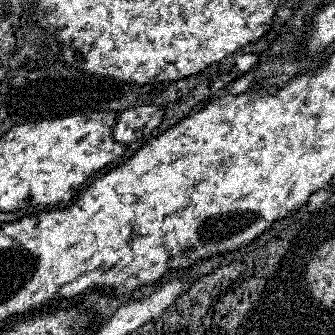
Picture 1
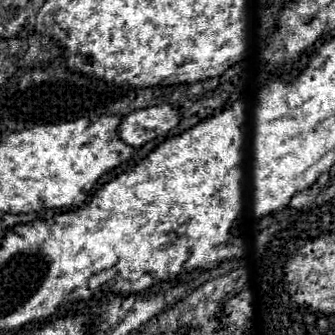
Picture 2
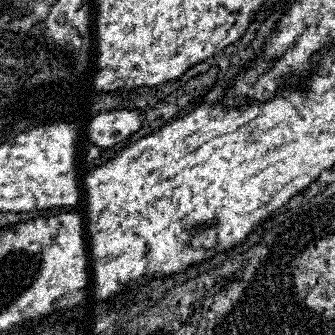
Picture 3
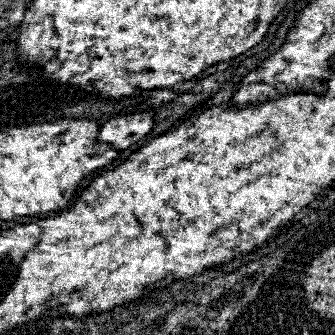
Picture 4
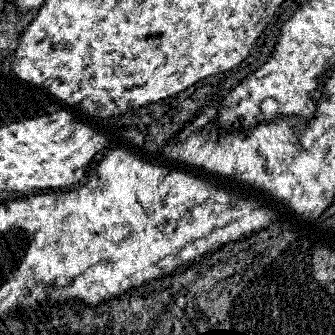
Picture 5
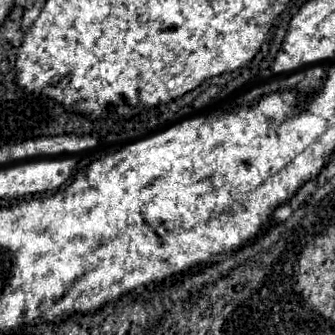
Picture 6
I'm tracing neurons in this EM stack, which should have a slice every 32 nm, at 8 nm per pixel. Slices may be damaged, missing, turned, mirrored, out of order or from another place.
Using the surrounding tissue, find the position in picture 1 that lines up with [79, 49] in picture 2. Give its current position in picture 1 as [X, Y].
[71, 48]

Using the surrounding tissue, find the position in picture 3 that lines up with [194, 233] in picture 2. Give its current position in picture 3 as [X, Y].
[149, 234]

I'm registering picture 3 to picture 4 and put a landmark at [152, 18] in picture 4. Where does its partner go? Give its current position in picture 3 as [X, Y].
[133, 15]

